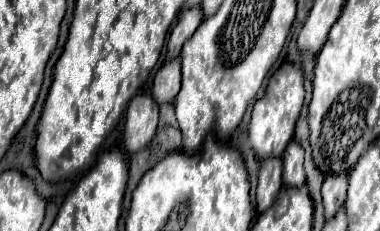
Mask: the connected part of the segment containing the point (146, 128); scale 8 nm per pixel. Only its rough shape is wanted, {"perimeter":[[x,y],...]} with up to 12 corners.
{"perimeter":[[140,92],[126,110],[124,148],[142,150],[156,132],[158,104]]}

